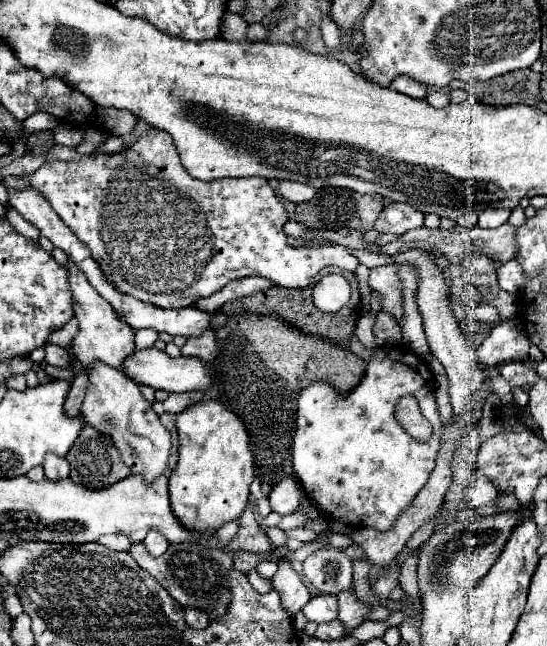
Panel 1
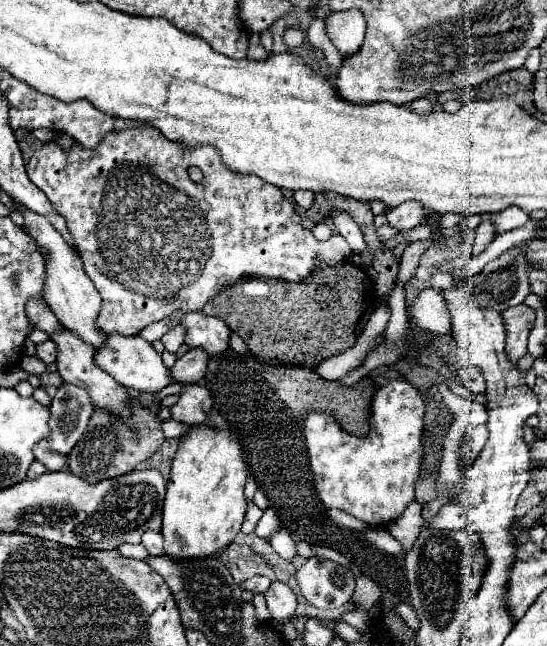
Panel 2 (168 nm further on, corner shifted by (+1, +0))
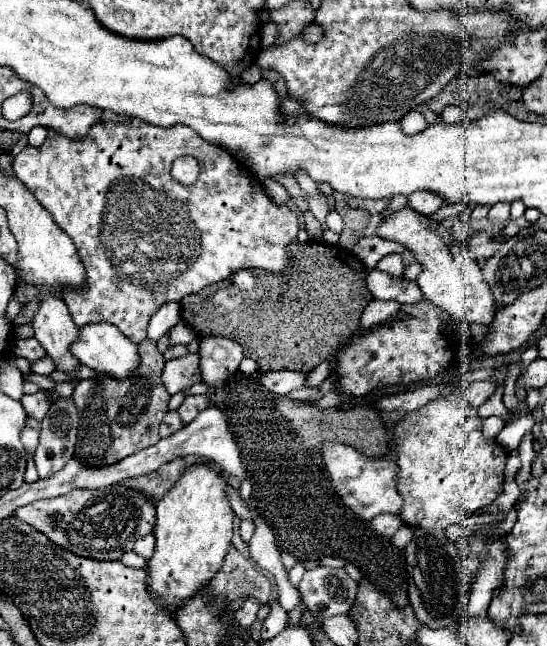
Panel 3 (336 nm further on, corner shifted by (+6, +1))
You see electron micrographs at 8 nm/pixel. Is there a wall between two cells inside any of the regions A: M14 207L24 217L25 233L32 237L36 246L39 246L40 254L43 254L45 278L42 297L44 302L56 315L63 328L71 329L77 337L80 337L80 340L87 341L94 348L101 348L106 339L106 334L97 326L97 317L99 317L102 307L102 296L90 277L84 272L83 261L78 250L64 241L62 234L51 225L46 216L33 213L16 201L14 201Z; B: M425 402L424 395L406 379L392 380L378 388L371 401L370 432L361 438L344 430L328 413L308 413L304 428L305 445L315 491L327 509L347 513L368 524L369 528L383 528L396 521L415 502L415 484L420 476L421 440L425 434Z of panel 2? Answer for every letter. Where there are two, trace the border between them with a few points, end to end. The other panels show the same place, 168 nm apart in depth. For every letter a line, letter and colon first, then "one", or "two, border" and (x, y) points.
A: one
B: one

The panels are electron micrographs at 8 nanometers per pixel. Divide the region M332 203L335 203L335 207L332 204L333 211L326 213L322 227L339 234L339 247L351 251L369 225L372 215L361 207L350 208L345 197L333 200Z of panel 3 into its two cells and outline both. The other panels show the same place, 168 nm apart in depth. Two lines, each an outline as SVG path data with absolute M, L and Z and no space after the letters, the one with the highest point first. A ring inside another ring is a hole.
M346 198L333 200L335 207L332 208L341 214L344 221L343 232L339 237L338 245L340 248L346 250L353 250L353 246L359 242L359 238L362 236L363 230L369 225L372 218L371 213L361 207L357 209L350 208Z
M336 210L326 213L326 217L324 217L324 223L322 223L322 227L324 227L324 229L332 230L332 232L341 235L344 227L344 221L341 217L341 214L339 214L339 212L336 212Z

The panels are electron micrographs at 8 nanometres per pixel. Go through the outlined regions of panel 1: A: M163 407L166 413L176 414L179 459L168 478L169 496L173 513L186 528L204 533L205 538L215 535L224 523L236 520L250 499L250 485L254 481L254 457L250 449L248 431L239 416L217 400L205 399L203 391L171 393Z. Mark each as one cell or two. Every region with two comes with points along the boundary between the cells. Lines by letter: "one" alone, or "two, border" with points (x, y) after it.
A: two, border (204, 399), (183, 408), (176, 414)

